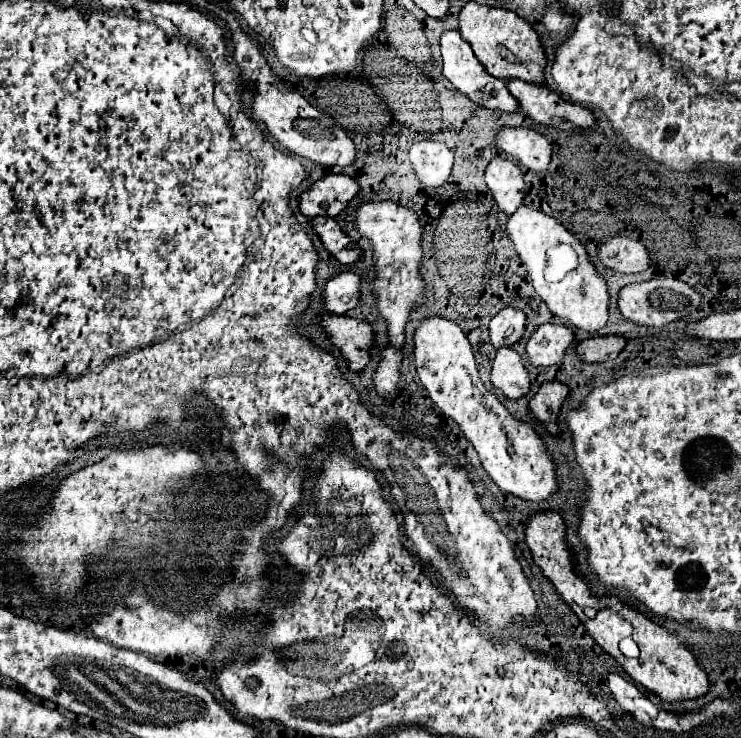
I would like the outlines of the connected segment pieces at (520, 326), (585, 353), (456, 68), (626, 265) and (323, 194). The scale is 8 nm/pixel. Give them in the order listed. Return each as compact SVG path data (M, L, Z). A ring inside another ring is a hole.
M504 308L500 310L492 320L490 320L490 342L494 344L494 348L502 348L502 346L512 346L514 342L518 342L524 334L524 326L526 326L526 316L522 310L516 308ZM512 328L512 334L506 336L506 332Z
M592 336L576 346L576 354L582 362L606 362L620 354L626 340L622 336Z
M446 30L446 32L442 32L440 46L442 46L442 58L444 58L444 76L454 84L456 90L460 90L462 94L466 94L472 102L476 102L476 104L480 104L484 108L490 108L490 110L504 110L504 112L518 110L518 102L508 92L506 84L502 80L494 78L494 76L488 76L486 68L478 62L476 54L468 46L468 42L464 42L460 38L458 30Z
M614 236L608 242L604 242L598 248L596 258L606 268L618 274L638 274L648 268L646 248L640 242L632 238L624 238L624 236Z
M328 174L298 196L304 216L338 216L358 194L358 184L346 174Z

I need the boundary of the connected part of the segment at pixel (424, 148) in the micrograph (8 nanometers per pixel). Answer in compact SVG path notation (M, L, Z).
M414 142L408 156L418 182L422 184L422 188L428 188L428 192L436 192L440 186L444 186L452 174L454 154L448 150L444 142Z

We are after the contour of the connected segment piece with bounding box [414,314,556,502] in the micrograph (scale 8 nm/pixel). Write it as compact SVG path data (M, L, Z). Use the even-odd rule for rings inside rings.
M428 316L414 330L414 356L420 382L426 386L434 404L458 422L464 436L476 448L482 468L500 486L500 490L524 500L548 500L556 492L554 462L544 442L530 424L514 420L498 398L484 388L478 378L476 360L462 328L440 316Z

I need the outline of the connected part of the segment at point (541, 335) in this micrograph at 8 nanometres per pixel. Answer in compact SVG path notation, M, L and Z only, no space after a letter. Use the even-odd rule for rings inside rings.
M542 324L534 330L526 344L532 366L552 366L562 360L566 348L572 344L574 332L562 324Z

